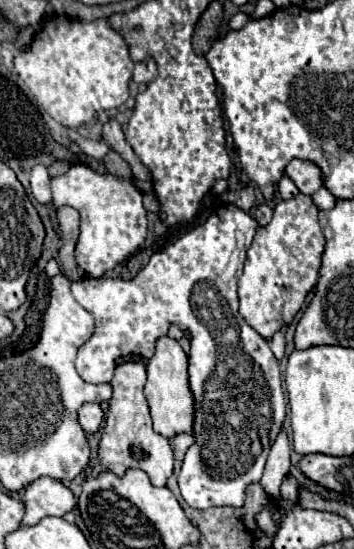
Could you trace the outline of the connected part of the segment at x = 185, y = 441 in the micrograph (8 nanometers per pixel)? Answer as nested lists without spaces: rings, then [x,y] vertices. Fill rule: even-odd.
[[[177,434],[177,436],[171,440],[171,448],[173,448],[175,457],[175,468],[177,468],[177,464],[181,464],[183,456],[185,456],[185,452],[187,452],[187,448],[189,448],[191,444],[195,444],[195,438],[189,436],[189,434]]]

